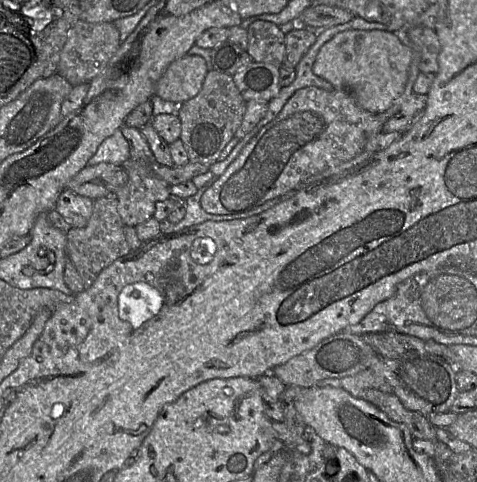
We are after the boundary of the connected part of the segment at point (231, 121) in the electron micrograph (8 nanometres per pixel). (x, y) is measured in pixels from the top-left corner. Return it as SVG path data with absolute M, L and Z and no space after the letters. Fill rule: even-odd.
M209 70L201 91L192 99L180 104L177 113L181 122L179 139L187 150L189 162L214 164L241 125L246 106L247 101L240 94L233 76Z

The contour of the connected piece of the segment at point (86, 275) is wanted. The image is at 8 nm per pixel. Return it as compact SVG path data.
M115 195L94 201L93 212L87 225L82 228L70 228L67 232L66 247L68 257L81 277L84 289L94 283L104 268L131 251L125 237L124 224L118 213L118 201Z

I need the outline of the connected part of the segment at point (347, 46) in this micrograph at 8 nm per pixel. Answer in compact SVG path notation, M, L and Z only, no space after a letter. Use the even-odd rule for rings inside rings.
M346 30L338 33L320 49L313 72L336 89L350 91L358 105L372 113L382 113L402 95L410 76L412 50L393 32Z

